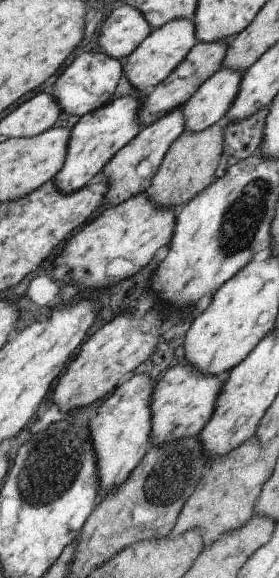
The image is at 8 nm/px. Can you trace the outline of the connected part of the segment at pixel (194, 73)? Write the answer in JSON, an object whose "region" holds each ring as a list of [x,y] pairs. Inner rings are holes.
{"region":[[[224,40],[211,43],[197,42],[188,51],[183,62],[164,82],[155,86],[147,95],[141,95],[140,98],[144,98],[144,106],[139,121],[143,123],[143,126],[150,126],[159,118],[171,113],[174,109],[180,108],[203,82],[206,82],[208,78],[220,70],[226,49],[227,43]]]}

